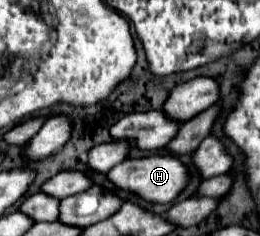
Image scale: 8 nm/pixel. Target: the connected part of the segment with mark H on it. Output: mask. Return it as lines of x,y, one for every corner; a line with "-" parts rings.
159,153
159,155
139,157
139,159
127,159
119,165
115,165
107,173
107,179
117,189
129,191
147,203
171,203
179,195
179,191
187,185
189,173
187,173
187,167
177,157
173,157
169,153

